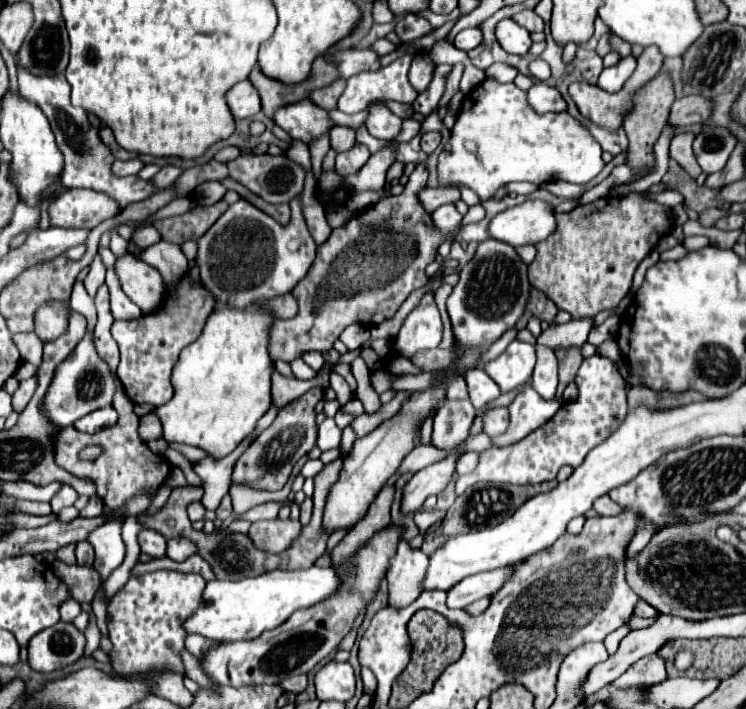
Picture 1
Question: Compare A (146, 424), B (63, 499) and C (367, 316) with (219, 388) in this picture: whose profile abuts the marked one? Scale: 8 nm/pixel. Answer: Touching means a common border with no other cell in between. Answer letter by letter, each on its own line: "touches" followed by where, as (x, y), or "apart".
A: touches (160, 422)
B: apart
C: touches (270, 341)

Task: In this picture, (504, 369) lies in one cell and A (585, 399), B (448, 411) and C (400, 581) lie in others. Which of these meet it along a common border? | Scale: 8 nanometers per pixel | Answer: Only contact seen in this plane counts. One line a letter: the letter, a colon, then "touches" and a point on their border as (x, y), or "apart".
A: apart
B: apart
C: apart

